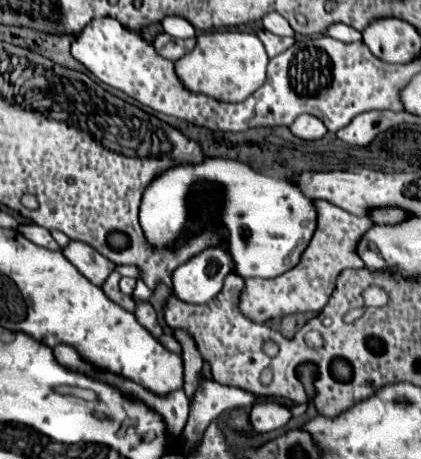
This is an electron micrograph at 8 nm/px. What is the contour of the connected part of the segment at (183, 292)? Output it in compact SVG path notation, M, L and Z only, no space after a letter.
M206 249L172 273L174 295L180 301L200 305L214 299L224 283L224 277L232 271L232 261L226 249Z

